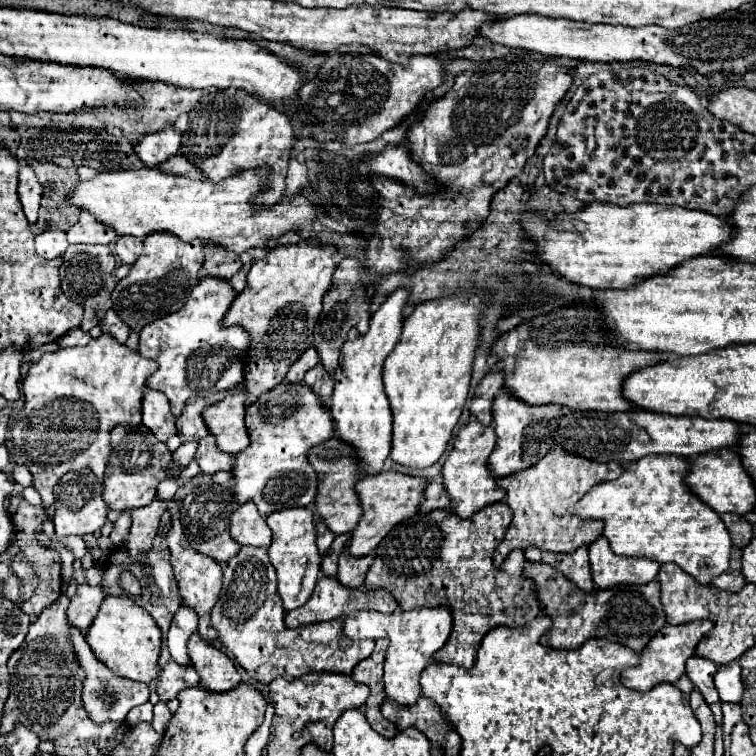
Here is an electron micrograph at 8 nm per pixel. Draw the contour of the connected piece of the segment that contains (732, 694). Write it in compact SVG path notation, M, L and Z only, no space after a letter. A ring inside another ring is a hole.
M738 661L722 665L714 675L714 685L720 699L726 703L740 703L742 699L742 669Z

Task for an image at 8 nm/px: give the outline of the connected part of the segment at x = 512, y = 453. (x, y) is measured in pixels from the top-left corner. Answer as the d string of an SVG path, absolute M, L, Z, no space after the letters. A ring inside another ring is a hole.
M502 389L494 401L494 431L498 433L496 449L490 455L490 469L496 477L512 475L516 471L528 469L538 463L552 447L554 447L554 431L558 431L558 415L564 415L566 407L546 405L546 407L530 407L530 403L522 403L514 399L510 391Z

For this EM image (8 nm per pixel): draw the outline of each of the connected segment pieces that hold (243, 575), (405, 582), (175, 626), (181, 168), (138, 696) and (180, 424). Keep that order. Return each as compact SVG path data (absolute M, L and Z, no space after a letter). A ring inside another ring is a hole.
M240 547L238 555L224 565L224 587L212 609L212 627L220 633L222 645L254 681L270 683L278 675L298 679L314 671L350 675L374 649L372 639L346 639L342 635L342 619L290 629L284 623L284 615L282 599L278 599L278 577L268 559L268 549Z
M498 501L492 503L480 511L476 511L472 517L462 519L450 509L434 509L428 513L418 513L402 523L398 523L376 547L376 559L372 567L366 573L366 587L368 589L388 589L398 605L406 609L418 609L418 607L434 607L434 605L448 605L452 607L454 617L454 629L450 633L450 639L446 645L434 653L434 661L440 663L456 663L462 667L470 667L476 659L476 651L480 647L482 637L500 625L506 627L520 627L530 623L538 613L538 599L534 599L534 583L522 575L524 571L524 551L514 549L508 559L502 563L502 567L492 565L492 553L496 549L496 543L504 539L504 531L508 529L512 519L512 511L506 503Z
M182 605L174 615L174 621L168 631L168 643L166 643L170 655L180 665L190 663L190 657L186 651L186 641L196 631L196 625L198 625L198 617L194 615L194 611L190 611L190 607Z
M176 153L176 155L172 155L170 159L166 159L166 163L160 163L158 165L162 171L166 171L166 173L174 173L174 175L188 175L188 177L192 177L192 179L208 179L196 165L192 165L182 153Z
M70 627L70 643L76 651L76 659L82 667L82 671L86 673L84 679L84 687L82 687L82 705L86 709L86 713L90 715L90 719L94 719L94 723L104 723L104 721L112 721L112 723L120 723L126 719L128 711L136 705L142 705L148 701L150 697L150 689L146 683L136 683L132 679L122 679L118 675L114 675L114 671L110 671L92 651L90 645L86 643L84 631L78 631L76 627Z
M227 390L216 391L216 393L206 391L206 393L192 395L188 399L184 413L176 419L176 427L182 437L182 443L194 441L194 439L204 439L210 433L210 431L206 431L206 423L202 423L202 411L225 396L227 396Z

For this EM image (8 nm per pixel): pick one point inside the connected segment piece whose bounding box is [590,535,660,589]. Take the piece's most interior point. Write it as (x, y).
(608, 569)

